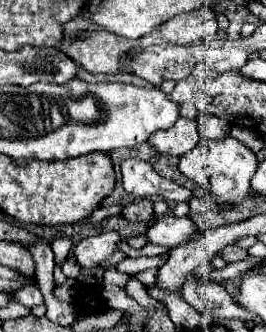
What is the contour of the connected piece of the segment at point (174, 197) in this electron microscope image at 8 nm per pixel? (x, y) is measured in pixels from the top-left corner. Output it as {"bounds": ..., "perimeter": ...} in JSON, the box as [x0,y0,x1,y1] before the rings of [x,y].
{"bounds":[122,159,192,201],"perimeter":[[[126,159],[122,161],[122,183],[128,193],[134,197],[148,197],[148,195],[162,195],[166,201],[190,201],[192,191],[160,177],[148,161]]]}

